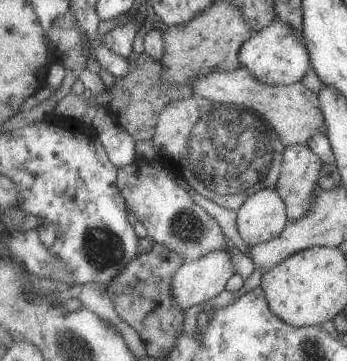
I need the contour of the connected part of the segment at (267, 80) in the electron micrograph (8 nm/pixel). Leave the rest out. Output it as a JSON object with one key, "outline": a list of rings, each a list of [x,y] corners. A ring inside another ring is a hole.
{"outline":[[[277,17],[265,29],[253,33],[245,44],[241,45],[239,60],[242,67],[249,69],[249,73],[257,77],[257,81],[269,86],[285,86],[301,82],[312,63],[304,39],[299,39],[297,33],[291,29],[291,25]]]}

